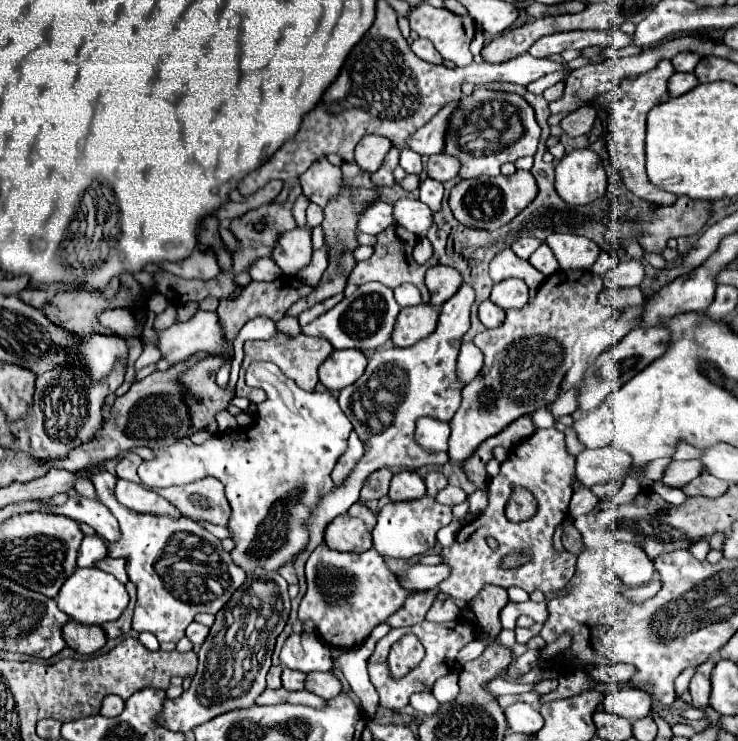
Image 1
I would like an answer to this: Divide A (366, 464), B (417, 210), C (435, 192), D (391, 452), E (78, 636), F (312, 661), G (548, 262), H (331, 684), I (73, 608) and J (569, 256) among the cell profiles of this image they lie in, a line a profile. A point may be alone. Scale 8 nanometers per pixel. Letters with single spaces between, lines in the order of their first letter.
A D
B
C
E
F
G
H
I
J

